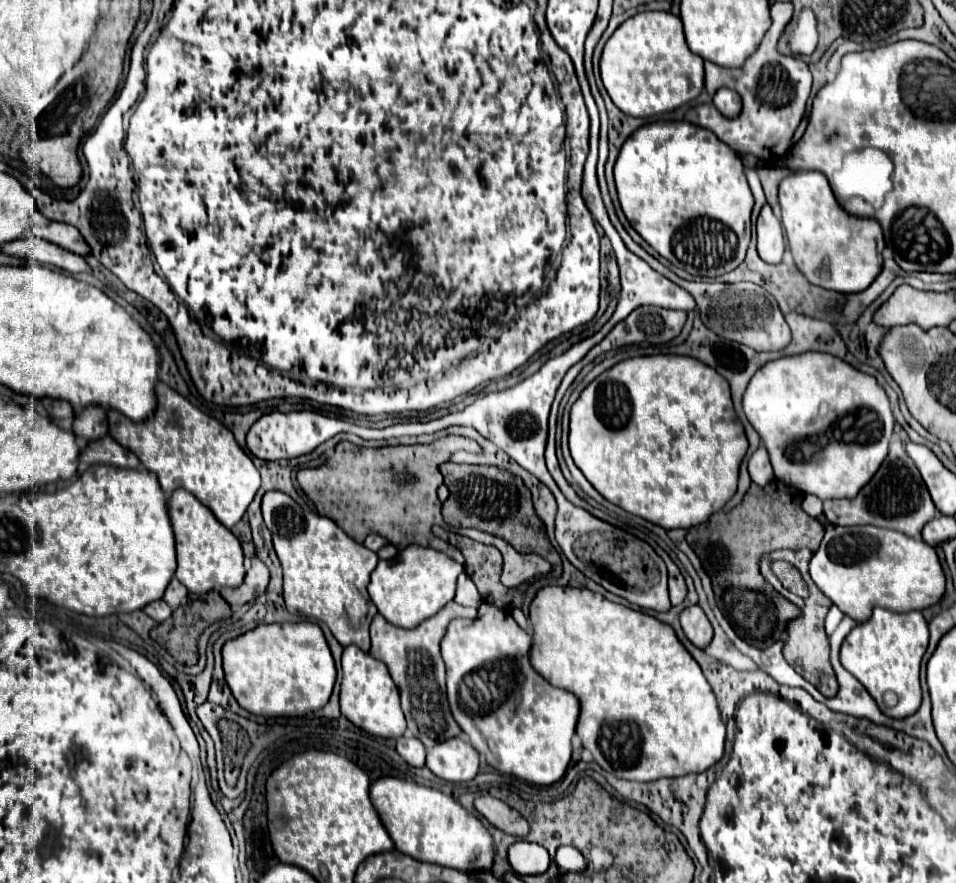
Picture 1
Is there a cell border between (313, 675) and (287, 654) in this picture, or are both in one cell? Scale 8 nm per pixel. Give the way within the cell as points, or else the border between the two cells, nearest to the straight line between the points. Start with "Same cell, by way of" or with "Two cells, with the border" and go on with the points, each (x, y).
Same cell, by way of (291, 662)

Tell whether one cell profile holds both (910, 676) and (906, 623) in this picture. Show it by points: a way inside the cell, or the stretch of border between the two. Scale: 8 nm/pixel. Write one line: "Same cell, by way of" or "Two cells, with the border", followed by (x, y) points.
Same cell, by way of (915, 668), (903, 649), (909, 634)

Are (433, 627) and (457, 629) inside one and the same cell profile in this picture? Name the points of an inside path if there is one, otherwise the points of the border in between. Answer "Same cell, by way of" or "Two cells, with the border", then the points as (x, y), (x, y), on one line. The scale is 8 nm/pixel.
Two cells, with the border (449, 702), (445, 662), (441, 655), (440, 644), (448, 629), (448, 624), (452, 620), (456, 618), (474, 619), (477, 617), (477, 609)

